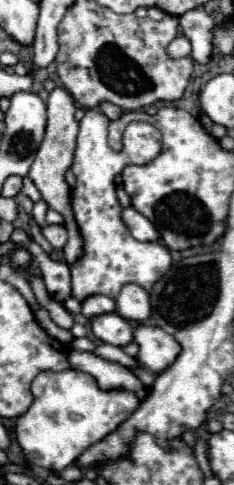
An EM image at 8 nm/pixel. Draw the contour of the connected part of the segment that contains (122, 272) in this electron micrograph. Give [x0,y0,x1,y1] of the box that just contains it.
[69,109,171,301]

